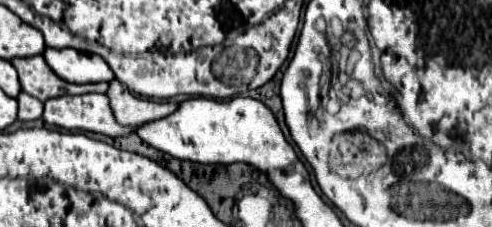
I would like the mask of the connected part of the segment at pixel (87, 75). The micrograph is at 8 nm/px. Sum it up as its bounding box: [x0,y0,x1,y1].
[42,47,114,83]

